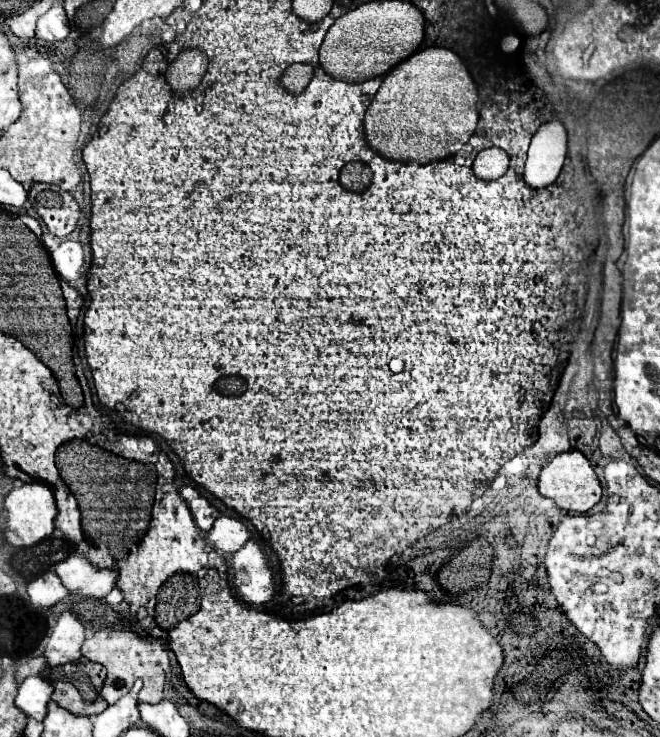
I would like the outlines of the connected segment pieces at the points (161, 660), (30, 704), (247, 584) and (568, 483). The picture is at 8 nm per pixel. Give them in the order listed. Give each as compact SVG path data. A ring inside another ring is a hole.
M101 629L101 631L95 631L83 643L81 653L89 661L97 661L107 669L107 679L103 683L103 699L109 705L121 699L131 689L135 679L143 681L143 689L139 691L141 703L159 703L163 699L163 687L169 671L169 655L159 641L143 639L125 629Z
M33 675L33 677L27 677L17 687L15 705L27 717L43 721L45 713L47 713L47 703L51 699L51 693L53 693L53 687L47 681L43 681L39 675Z
M249 539L245 547L233 553L229 567L231 567L231 585L243 603L263 605L273 597L275 593L273 571L259 543Z
M575 449L559 453L557 457L551 459L551 463L547 463L541 469L537 489L543 497L553 499L557 503L557 507L579 511L579 513L589 511L601 499L601 485L599 485L599 479L595 475L591 463L585 459L585 455L581 451L575 451Z

